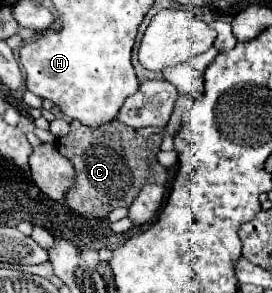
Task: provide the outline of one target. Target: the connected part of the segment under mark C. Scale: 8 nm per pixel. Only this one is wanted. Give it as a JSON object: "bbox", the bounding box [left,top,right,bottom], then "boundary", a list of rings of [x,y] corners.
{"bbox":[58,121,166,219],"boundary":[[[72,121],[70,123],[70,133],[66,137],[58,139],[58,151],[68,157],[74,163],[76,169],[76,181],[78,187],[72,189],[66,195],[66,205],[86,217],[86,219],[94,219],[94,217],[106,217],[112,209],[116,207],[130,207],[130,203],[136,199],[136,195],[140,193],[140,189],[146,183],[166,183],[166,169],[158,163],[156,155],[160,151],[160,143],[162,143],[162,135],[152,135],[152,137],[138,137],[134,133],[132,127],[126,125],[118,125],[118,123],[108,123],[102,129],[92,129],[82,125],[80,121]]]}

